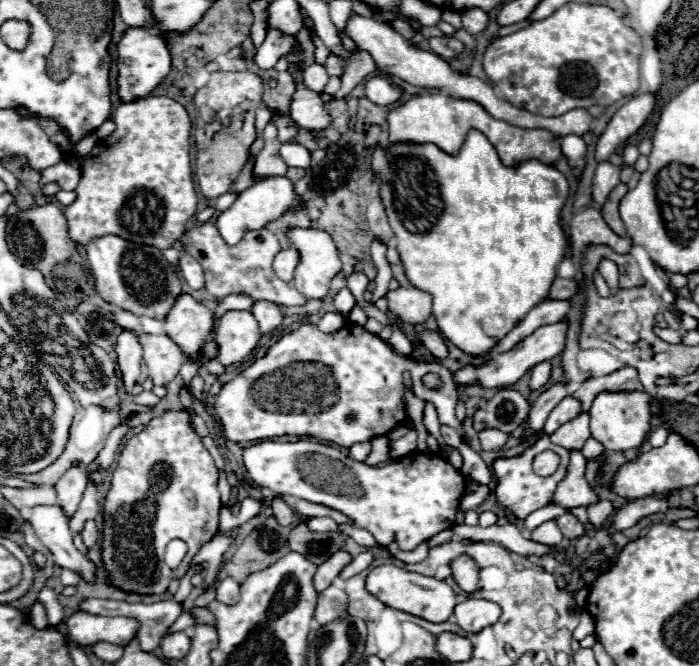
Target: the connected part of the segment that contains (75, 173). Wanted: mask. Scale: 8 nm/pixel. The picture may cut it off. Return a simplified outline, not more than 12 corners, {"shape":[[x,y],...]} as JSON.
{"shape":[[60,161],[42,171],[40,185],[50,181],[72,191],[80,169]]}

